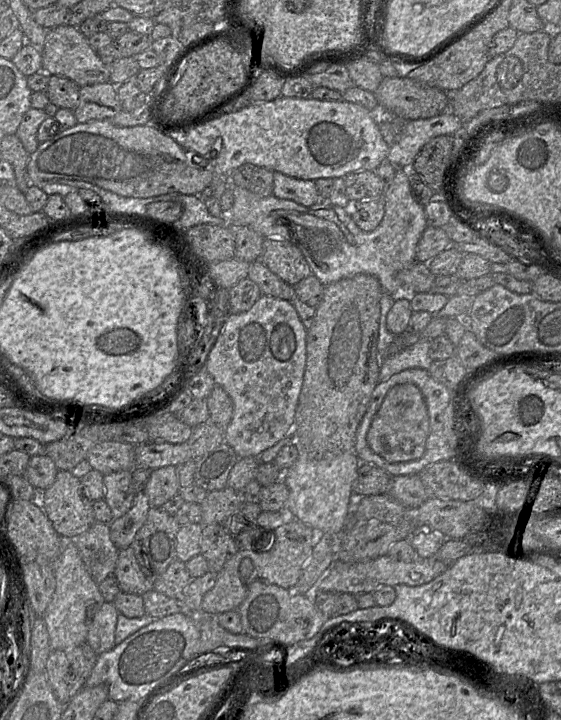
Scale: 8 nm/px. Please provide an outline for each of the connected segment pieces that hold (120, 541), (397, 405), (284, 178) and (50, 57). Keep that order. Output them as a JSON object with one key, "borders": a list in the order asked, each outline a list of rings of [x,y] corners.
{"borders":[[[[137,492],[130,509],[121,517],[114,518],[109,524],[110,538],[119,550],[131,546],[137,532],[146,521],[150,507],[145,492]]],[[[404,383],[392,387],[373,418],[367,442],[377,455],[389,463],[412,462],[425,452],[430,433],[429,415],[424,397],[414,384]]],[[[276,171],[273,172],[273,177],[275,197],[292,200],[306,207],[311,207],[321,201],[313,180],[302,180]]],[[[64,24],[48,29],[42,49],[42,71],[48,75],[65,77],[79,87],[110,82],[111,65],[102,62],[78,27]]]]}

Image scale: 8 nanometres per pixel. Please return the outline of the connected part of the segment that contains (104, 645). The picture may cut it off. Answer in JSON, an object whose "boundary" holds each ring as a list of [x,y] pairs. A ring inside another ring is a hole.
{"boundary":[[[105,601],[89,623],[86,643],[97,655],[113,649],[118,610],[113,602]]]}

